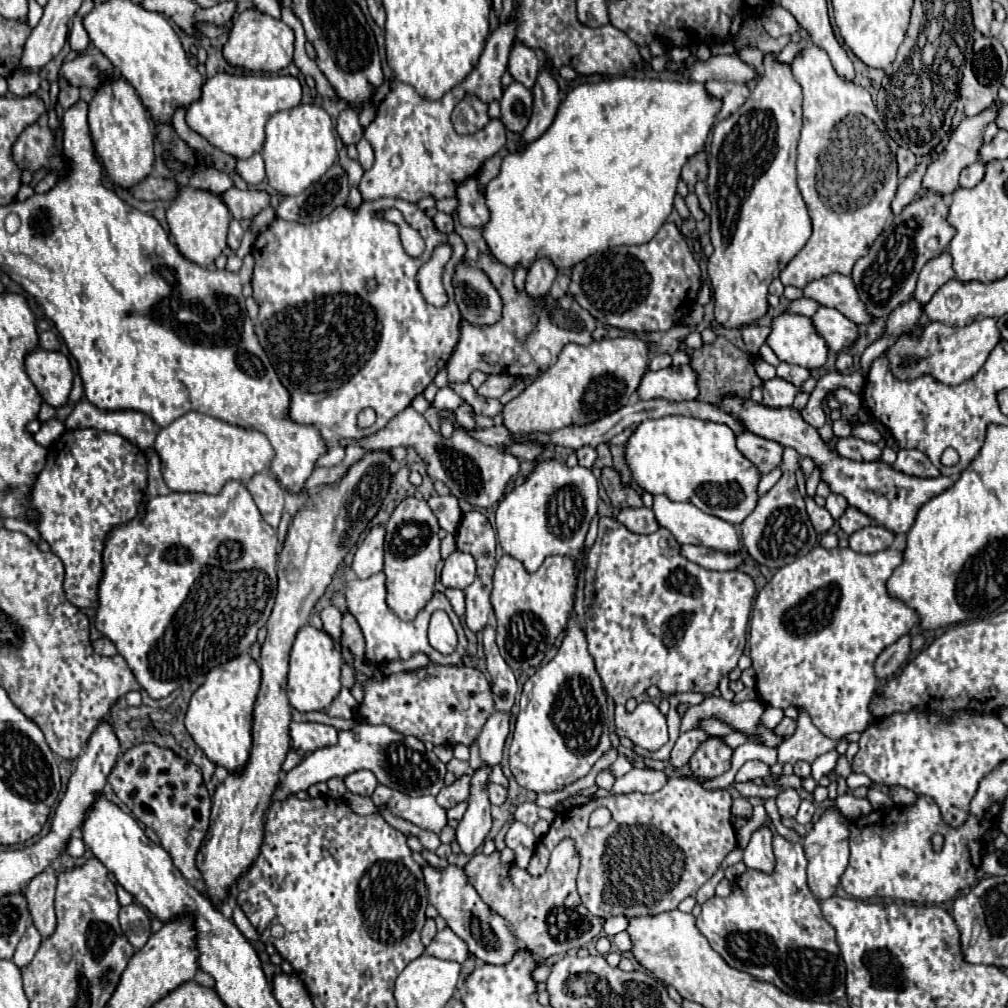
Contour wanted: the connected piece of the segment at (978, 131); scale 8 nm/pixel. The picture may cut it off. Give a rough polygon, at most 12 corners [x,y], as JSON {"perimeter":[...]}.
{"perimeter":[[1003,102],[965,118],[927,168],[923,190],[951,194],[979,160],[983,132]]}

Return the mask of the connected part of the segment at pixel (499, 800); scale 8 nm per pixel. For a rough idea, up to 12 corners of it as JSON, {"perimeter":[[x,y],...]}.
{"perimeter":[[489,784],[489,798],[495,806],[507,800],[507,790]]}

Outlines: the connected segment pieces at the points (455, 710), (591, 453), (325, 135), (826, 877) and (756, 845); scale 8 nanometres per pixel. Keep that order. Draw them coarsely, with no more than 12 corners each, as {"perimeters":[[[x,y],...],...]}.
{"perimeters":[[[351,612],[341,644],[367,676],[359,716],[435,746],[469,746],[495,712],[477,668],[379,678]],[[591,446],[577,450],[579,466],[591,468],[597,452]],[[273,114],[261,156],[269,184],[301,194],[337,160],[329,114]],[[835,808],[803,838],[807,886],[835,896],[849,862],[847,818]],[[769,826],[751,834],[743,850],[747,868],[767,872],[775,866]]]}

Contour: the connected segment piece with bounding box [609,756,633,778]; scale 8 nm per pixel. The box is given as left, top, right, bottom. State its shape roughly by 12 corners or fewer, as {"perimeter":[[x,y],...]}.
{"perimeter":[[623,756],[609,766],[615,778],[627,774],[631,766]]}

